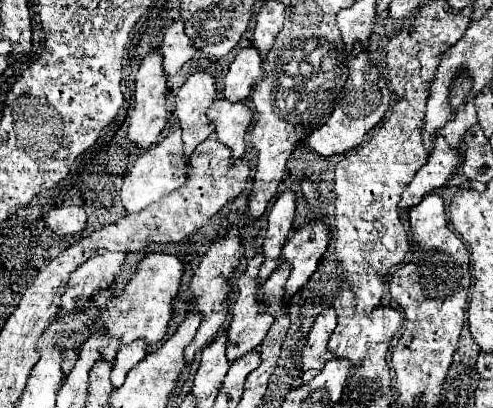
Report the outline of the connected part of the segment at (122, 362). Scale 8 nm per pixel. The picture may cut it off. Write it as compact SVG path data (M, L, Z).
M134 341L134 343L128 343L128 345L120 345L120 349L116 353L116 361L114 361L112 373L110 373L110 381L112 381L114 389L118 389L124 383L126 373L136 363L140 363L144 357L146 357L146 345L144 345L144 341Z

